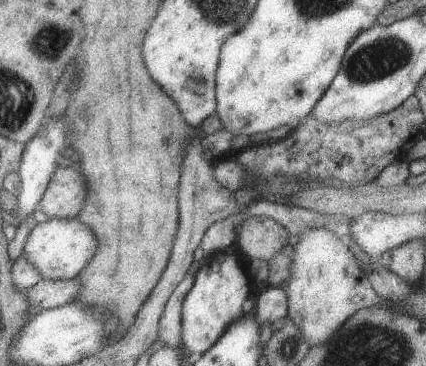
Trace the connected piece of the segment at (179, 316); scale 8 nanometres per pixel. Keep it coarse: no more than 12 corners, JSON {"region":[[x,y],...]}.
{"region":[[186,276],[171,295],[161,319],[159,340],[183,346],[183,305],[194,287]]}

